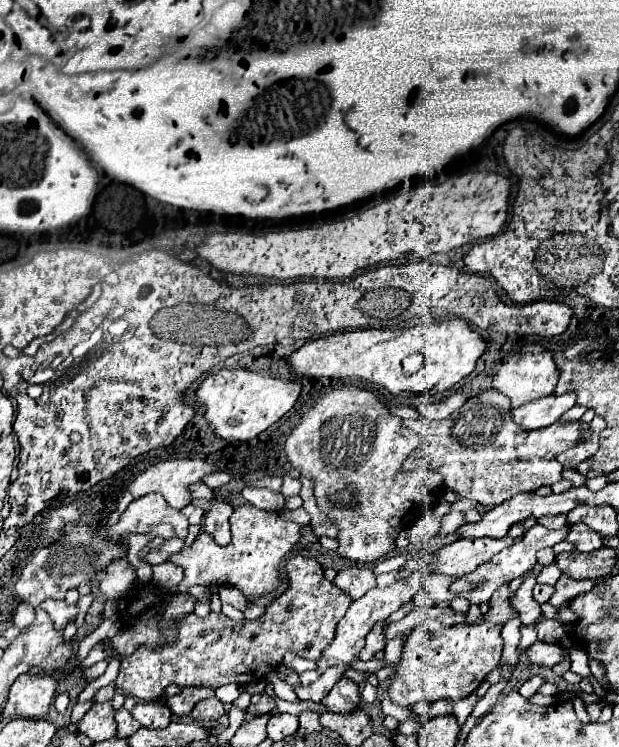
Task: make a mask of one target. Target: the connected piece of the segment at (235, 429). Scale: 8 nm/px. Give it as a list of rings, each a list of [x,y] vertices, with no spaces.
[[[220,369],[218,373],[206,377],[206,381],[196,391],[196,397],[198,403],[206,407],[206,421],[214,427],[218,437],[226,441],[248,441],[288,413],[300,391],[302,383],[294,379],[272,377],[248,369]]]

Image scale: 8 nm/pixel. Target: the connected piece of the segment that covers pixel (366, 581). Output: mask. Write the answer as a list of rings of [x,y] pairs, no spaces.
[[[344,569],[336,575],[336,585],[346,591],[354,601],[366,595],[372,587],[376,587],[376,575],[372,573],[372,569]]]

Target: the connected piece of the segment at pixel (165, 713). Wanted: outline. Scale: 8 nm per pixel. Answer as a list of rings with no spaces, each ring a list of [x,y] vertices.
[[[160,699],[160,701],[152,701],[152,703],[142,703],[138,701],[136,707],[132,709],[132,717],[148,729],[164,729],[170,725],[170,709],[168,705]]]

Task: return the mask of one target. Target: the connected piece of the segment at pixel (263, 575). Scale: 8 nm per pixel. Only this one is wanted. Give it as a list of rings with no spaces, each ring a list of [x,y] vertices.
[[[240,505],[230,517],[232,541],[224,547],[216,545],[214,537],[206,531],[198,535],[194,545],[184,547],[172,555],[170,561],[184,569],[184,579],[172,593],[188,593],[192,585],[232,585],[246,597],[262,597],[280,585],[280,565],[300,543],[300,525],[282,521],[276,511],[256,509],[254,505]]]

